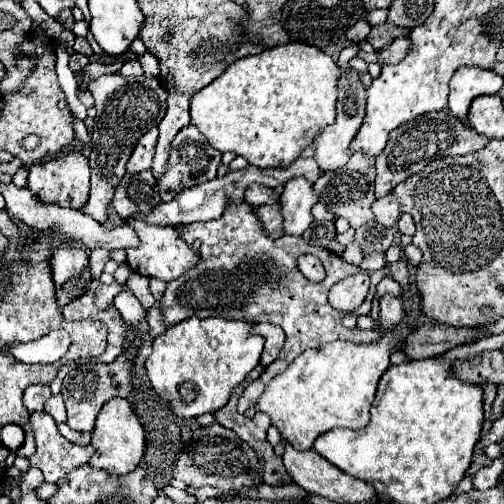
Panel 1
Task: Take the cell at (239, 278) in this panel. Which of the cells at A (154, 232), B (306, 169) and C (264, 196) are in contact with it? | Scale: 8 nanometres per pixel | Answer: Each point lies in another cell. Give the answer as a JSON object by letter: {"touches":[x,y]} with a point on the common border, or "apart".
{"A":{"touches":[191,244]},"B":{"touches":[216,218]},"C":{"touches":[248,203]}}

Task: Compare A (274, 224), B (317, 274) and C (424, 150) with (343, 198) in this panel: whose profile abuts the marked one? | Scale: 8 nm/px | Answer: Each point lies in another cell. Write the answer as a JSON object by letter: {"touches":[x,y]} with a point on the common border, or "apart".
{"A":"apart","B":"apart","C":{"touches":[375,179]}}

